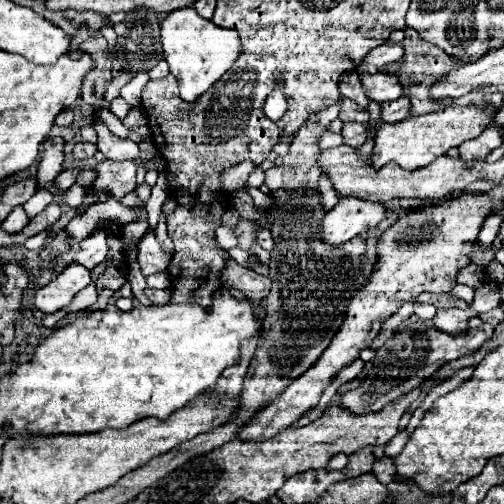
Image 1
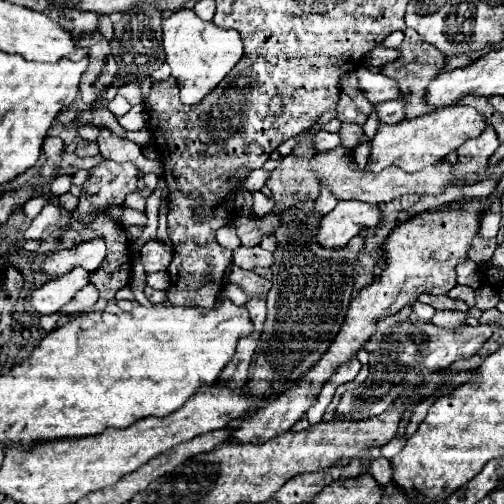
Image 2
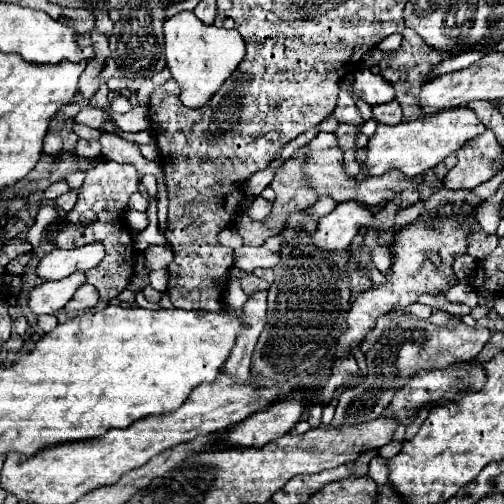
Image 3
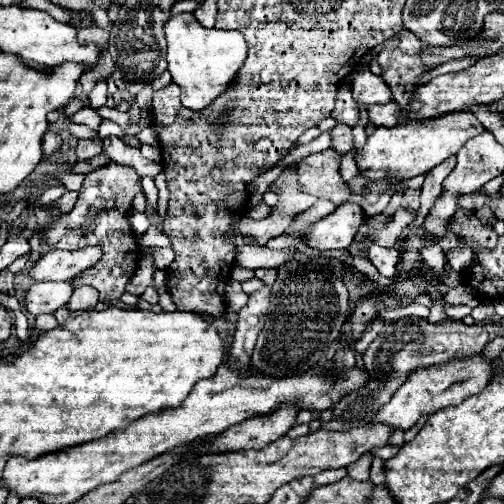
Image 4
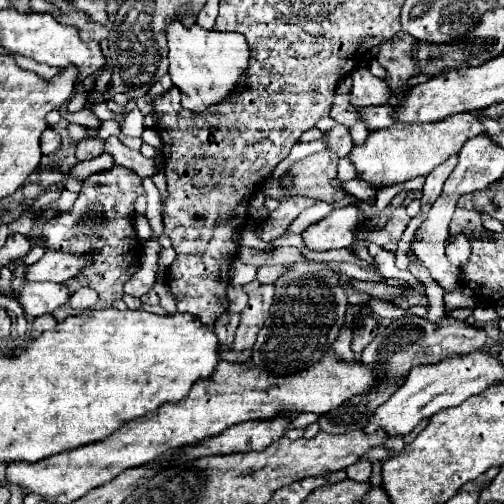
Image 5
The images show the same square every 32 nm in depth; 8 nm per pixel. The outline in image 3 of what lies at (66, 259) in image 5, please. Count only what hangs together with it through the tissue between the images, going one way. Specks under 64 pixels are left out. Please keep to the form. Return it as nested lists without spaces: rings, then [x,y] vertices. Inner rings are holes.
[[[92,242],[80,248],[72,248],[72,250],[56,248],[40,260],[36,274],[44,280],[62,280],[76,270],[96,268],[102,258],[104,258],[102,242]]]

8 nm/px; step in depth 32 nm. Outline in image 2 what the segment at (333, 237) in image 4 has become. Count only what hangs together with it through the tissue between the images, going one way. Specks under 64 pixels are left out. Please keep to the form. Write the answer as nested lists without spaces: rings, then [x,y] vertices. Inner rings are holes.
[[[340,200],[336,208],[322,218],[316,242],[326,248],[342,248],[362,230],[378,226],[380,220],[382,210],[378,204],[364,204],[360,200]]]

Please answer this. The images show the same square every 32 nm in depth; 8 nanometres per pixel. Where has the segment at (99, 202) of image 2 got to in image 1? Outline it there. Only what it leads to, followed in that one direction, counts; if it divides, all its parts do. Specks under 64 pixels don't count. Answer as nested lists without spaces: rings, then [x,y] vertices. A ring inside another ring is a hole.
[[[104,160],[94,170],[98,172],[98,178],[94,180],[94,184],[90,188],[94,190],[96,196],[88,198],[80,206],[80,212],[88,204],[92,204],[96,200],[104,200],[104,190],[110,190],[114,194],[114,198],[122,198],[124,194],[128,194],[136,188],[136,166],[132,160],[124,160],[124,162]]]

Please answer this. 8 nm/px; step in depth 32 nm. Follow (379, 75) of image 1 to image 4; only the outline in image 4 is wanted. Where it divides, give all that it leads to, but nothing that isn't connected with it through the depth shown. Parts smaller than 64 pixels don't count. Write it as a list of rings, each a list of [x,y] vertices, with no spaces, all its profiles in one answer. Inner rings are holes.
[[[358,68],[352,72],[352,96],[366,106],[388,104],[392,100],[392,90],[382,76],[372,74],[370,68]]]

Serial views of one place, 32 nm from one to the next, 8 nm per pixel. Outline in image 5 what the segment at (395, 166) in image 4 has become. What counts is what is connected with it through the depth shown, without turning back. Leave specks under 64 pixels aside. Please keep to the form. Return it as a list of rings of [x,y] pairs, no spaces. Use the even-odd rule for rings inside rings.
[[[466,112],[460,116],[448,116],[448,120],[428,122],[428,124],[400,124],[396,122],[390,128],[370,132],[362,146],[354,146],[350,160],[360,178],[364,178],[374,188],[384,188],[392,184],[406,182],[416,176],[428,176],[438,164],[448,160],[452,154],[464,146],[466,140],[482,134],[484,128],[480,120]]]

